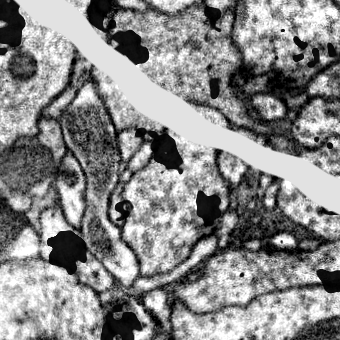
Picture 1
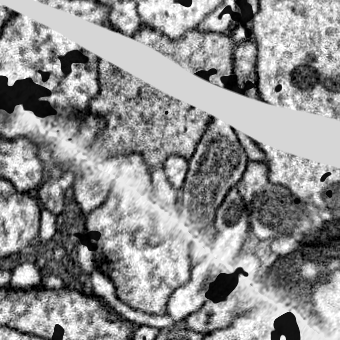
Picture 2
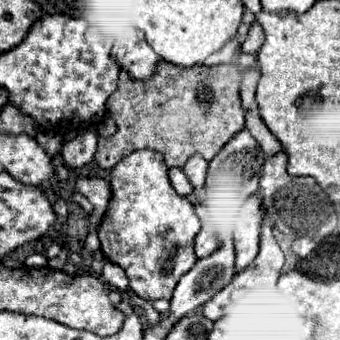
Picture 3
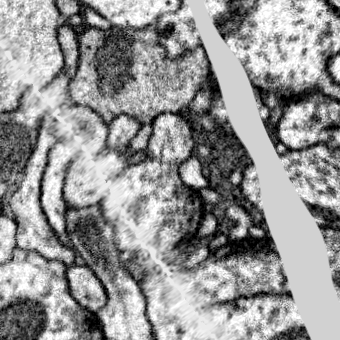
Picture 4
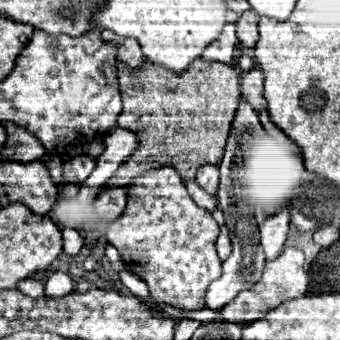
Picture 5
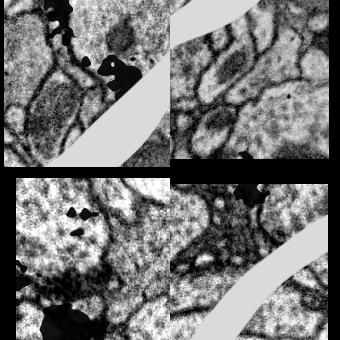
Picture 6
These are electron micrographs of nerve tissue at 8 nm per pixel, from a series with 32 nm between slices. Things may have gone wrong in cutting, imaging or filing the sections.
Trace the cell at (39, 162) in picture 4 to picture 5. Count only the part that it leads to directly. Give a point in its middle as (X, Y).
(283, 279)

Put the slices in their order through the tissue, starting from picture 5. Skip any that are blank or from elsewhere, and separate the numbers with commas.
5, 2, 1, 6, 3, 4

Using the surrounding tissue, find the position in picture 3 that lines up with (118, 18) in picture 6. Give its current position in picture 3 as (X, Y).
(310, 83)

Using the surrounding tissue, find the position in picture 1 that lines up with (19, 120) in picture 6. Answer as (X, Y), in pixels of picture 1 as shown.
(125, 143)

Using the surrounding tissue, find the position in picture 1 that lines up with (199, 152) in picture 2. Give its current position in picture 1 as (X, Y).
(107, 122)

